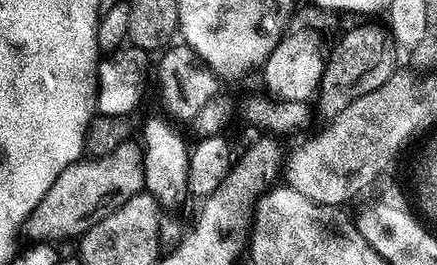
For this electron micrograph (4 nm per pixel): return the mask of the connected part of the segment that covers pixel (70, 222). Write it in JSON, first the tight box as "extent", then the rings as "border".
{"extent":[48,139,145,243],"border":[[[130,139],[110,150],[111,153],[99,159],[82,159],[65,169],[65,201],[57,205],[57,217],[49,221],[48,240],[53,243],[59,239],[80,237],[95,223],[102,221],[111,211],[122,206],[127,199],[144,190],[145,163],[144,148]]]}

